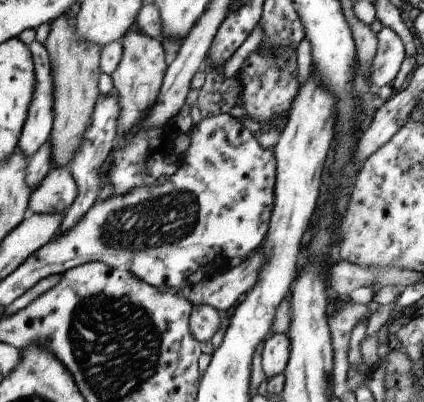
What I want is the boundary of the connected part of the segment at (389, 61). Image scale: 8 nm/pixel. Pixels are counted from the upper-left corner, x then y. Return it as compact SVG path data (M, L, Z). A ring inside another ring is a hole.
M382 27L376 38L377 51L370 63L368 81L372 87L378 88L391 83L398 74L404 57L404 47L400 37L390 27Z

